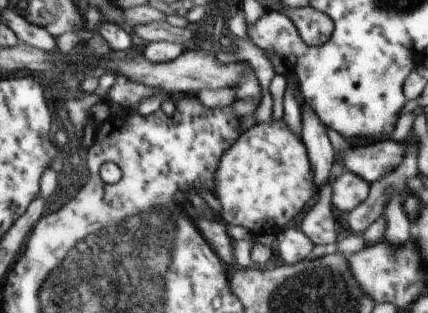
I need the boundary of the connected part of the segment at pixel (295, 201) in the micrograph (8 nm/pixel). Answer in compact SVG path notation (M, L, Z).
M275 74L269 88L273 98L272 119L244 131L246 135L226 151L226 159L222 159L222 167L218 167L218 179L214 179L214 195L222 205L220 217L230 225L246 227L256 235L284 229L288 221L319 194L312 185L314 173L310 175L309 149L301 135L286 127L283 115L286 87L286 75Z

